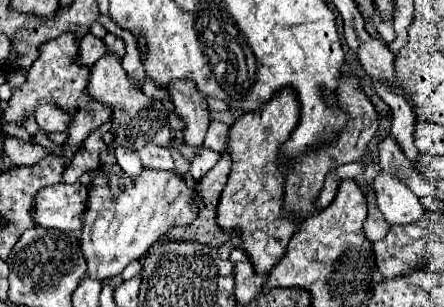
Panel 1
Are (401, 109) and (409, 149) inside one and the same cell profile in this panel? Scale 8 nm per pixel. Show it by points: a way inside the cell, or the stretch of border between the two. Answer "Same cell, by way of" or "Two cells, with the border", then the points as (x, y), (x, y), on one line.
Same cell, by way of (399, 128)

